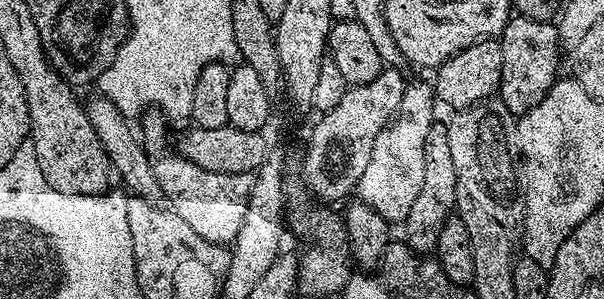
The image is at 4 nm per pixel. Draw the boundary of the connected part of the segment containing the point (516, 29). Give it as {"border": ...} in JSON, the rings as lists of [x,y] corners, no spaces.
{"border":[[[513,16],[508,19],[498,41],[502,48],[502,74],[498,98],[501,98],[499,101],[509,115],[519,116],[530,112],[530,108],[534,108],[556,83],[558,74],[557,71],[552,71],[552,57],[556,54],[556,46],[558,47],[556,28],[552,22],[538,22]]]}

